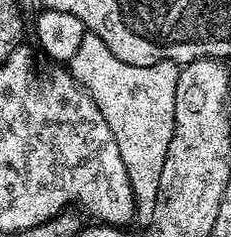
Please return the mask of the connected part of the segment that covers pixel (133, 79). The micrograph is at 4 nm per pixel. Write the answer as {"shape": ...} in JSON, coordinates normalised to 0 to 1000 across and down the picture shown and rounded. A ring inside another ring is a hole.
{"shape":[[[390,139],[364,143],[351,198],[333,207],[333,224],[316,224],[299,270],[307,321],[394,397],[394,422],[411,430],[420,460],[437,460],[437,494],[455,494],[472,544],[489,544],[489,595],[524,646],[524,679],[584,819],[584,886],[597,920],[619,920],[619,932],[649,928],[671,878],[680,797],[697,781],[697,713],[714,700],[714,646],[732,646],[732,578],[749,578],[775,291],[779,270],[749,257],[697,257],[641,283],[558,274],[489,241],[489,224],[472,224],[472,190],[455,190],[437,156]]]}

